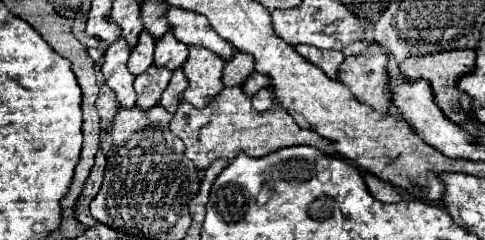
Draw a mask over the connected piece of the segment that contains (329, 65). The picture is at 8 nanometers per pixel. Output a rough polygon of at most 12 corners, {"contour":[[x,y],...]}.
{"contour":[[309,44],[295,50],[329,78],[337,78],[337,66],[345,58],[339,50],[323,50]]}

